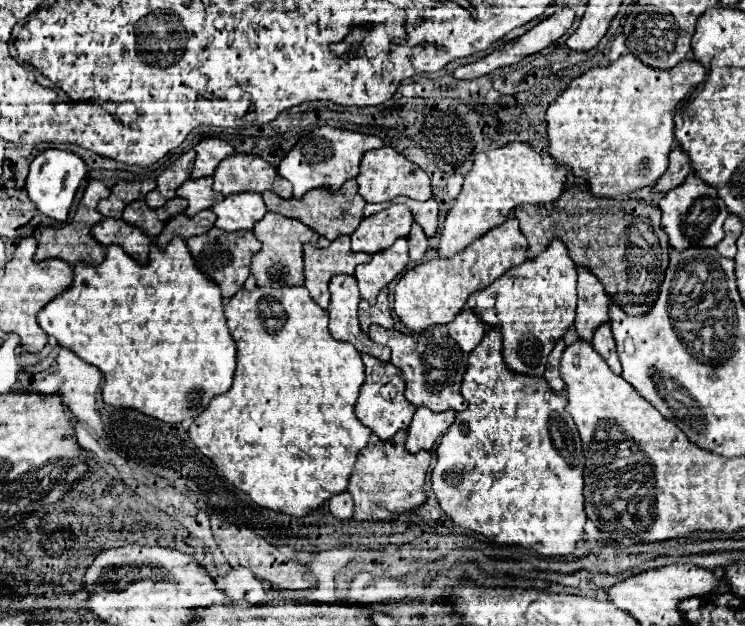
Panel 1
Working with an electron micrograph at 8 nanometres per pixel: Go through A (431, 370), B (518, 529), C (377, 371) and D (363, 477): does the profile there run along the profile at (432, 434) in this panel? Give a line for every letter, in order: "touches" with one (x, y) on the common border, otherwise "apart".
A: touches (436, 411)
B: touches (445, 432)
C: touches (411, 419)
D: touches (410, 451)

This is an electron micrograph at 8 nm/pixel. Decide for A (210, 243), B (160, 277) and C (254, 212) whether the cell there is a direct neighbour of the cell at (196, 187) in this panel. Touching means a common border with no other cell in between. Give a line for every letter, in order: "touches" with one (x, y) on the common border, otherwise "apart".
A: apart
B: apart
C: touches (215, 201)

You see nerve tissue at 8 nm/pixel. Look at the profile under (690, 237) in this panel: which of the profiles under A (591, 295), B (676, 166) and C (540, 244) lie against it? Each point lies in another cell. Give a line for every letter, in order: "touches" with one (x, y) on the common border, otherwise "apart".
A: apart
B: touches (679, 184)
C: touches (662, 227)

